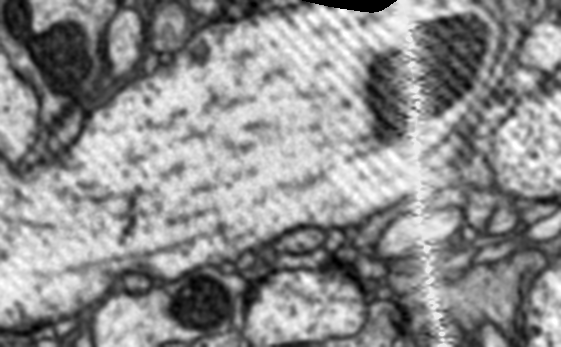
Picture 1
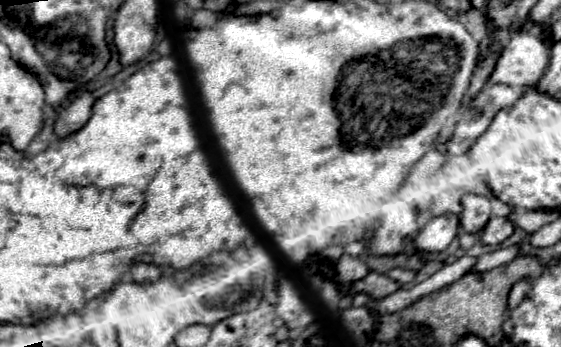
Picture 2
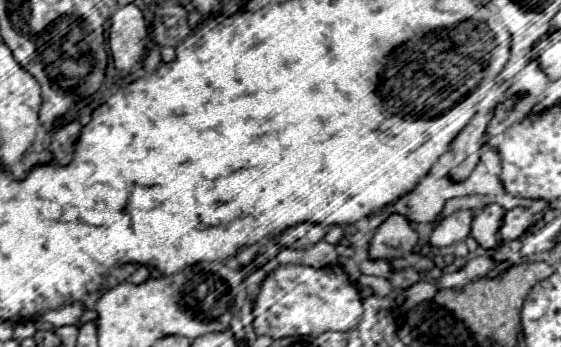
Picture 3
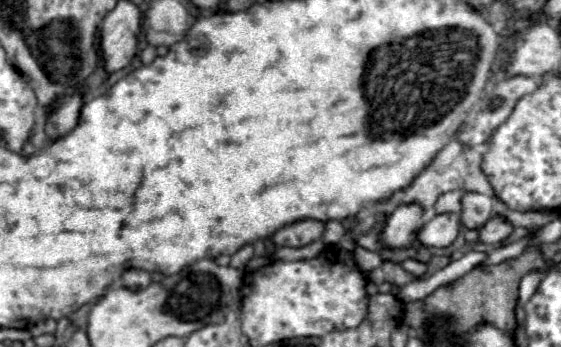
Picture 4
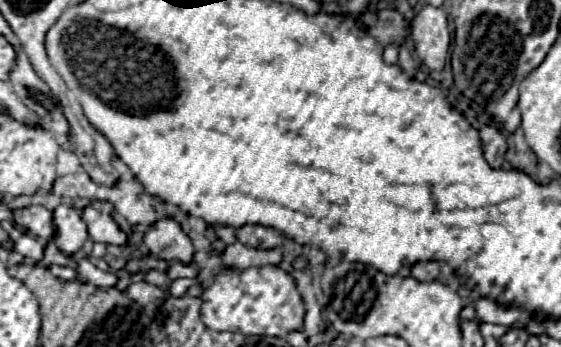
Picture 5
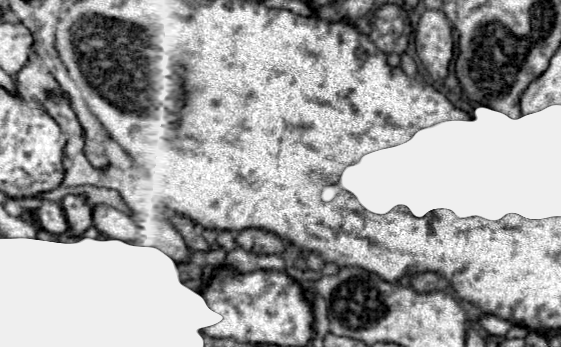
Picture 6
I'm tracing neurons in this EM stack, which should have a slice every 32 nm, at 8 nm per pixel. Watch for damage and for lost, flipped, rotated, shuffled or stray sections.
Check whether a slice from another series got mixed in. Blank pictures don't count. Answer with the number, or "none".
none

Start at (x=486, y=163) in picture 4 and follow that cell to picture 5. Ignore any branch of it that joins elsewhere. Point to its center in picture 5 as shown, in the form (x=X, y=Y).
(x=18, y=161)

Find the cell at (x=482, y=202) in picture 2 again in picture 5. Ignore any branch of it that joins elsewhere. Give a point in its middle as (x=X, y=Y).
(x=70, y=237)

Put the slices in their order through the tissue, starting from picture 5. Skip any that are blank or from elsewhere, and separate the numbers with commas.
5, 3, 6, 1, 2, 4

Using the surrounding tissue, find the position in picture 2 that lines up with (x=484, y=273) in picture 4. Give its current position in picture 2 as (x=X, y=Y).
(x=474, y=279)

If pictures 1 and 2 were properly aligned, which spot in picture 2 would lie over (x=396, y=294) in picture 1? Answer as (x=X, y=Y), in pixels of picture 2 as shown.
(x=371, y=300)

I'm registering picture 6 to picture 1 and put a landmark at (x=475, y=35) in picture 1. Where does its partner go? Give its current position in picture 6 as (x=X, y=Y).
(x=85, y=34)

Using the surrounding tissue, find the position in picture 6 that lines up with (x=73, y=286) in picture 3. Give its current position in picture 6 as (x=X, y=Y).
(x=486, y=293)

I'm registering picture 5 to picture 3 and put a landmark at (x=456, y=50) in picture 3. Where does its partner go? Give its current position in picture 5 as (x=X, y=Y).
(x=104, y=50)

